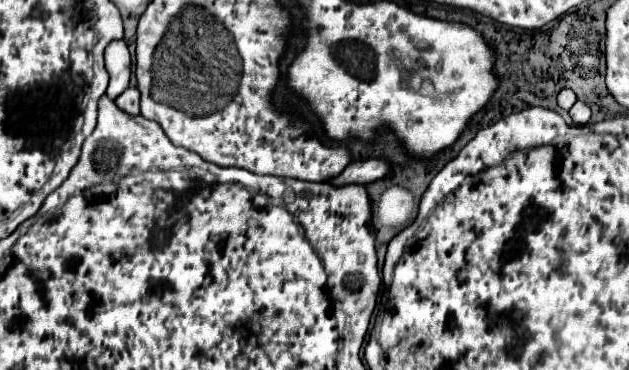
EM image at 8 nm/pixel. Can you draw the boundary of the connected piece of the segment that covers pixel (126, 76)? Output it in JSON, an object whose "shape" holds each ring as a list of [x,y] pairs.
{"shape":[[[114,40],[106,48],[106,70],[110,74],[110,84],[106,94],[114,100],[130,84],[130,50],[124,40]]]}

